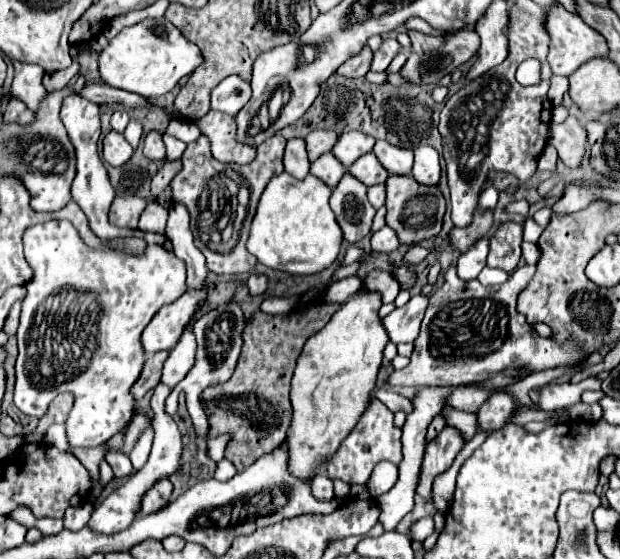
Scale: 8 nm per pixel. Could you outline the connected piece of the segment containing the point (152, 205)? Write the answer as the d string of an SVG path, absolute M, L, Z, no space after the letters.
M157 200L149 202L145 208L145 214L139 218L139 230L147 232L165 232L167 222L167 208L163 208Z

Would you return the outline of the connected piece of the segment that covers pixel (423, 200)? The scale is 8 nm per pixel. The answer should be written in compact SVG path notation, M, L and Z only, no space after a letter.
M389 176L387 182L387 224L397 232L401 244L415 244L435 238L443 224L445 198L439 186L425 186L413 180L413 176Z

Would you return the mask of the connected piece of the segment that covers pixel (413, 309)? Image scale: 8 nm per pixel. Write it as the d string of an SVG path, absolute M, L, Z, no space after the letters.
M413 296L403 308L395 308L383 318L383 326L393 344L413 342L417 338L427 302L427 296Z

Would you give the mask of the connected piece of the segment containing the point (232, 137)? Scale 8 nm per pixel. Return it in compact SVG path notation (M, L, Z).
M209 110L201 120L193 120L203 136L211 142L211 154L219 162L251 164L257 156L257 146L241 144L235 134L235 120L227 114Z

